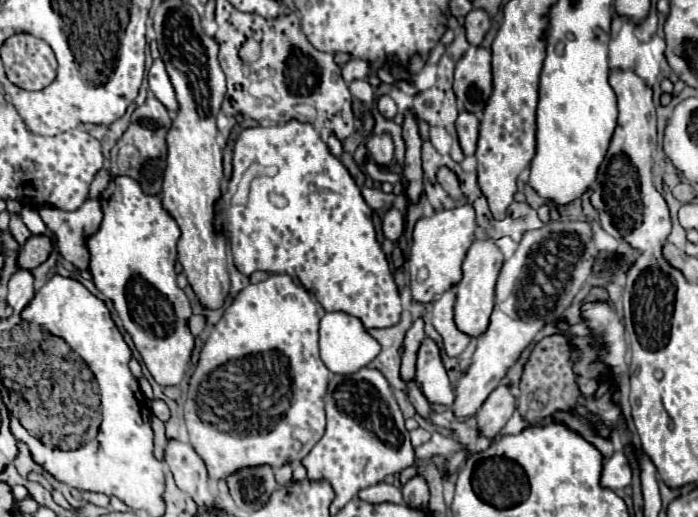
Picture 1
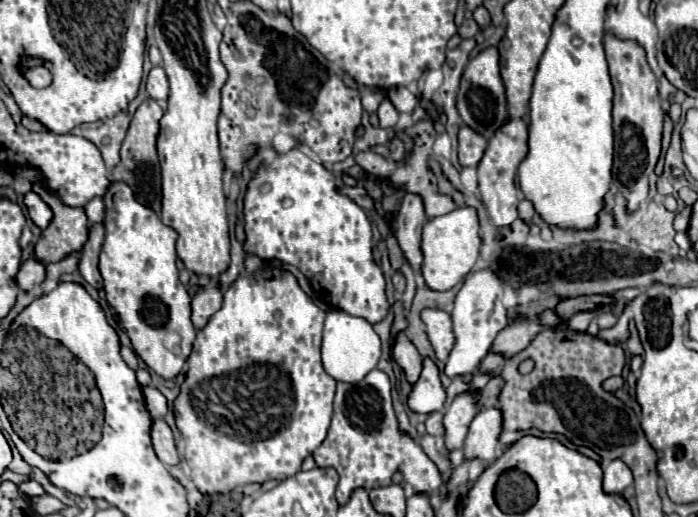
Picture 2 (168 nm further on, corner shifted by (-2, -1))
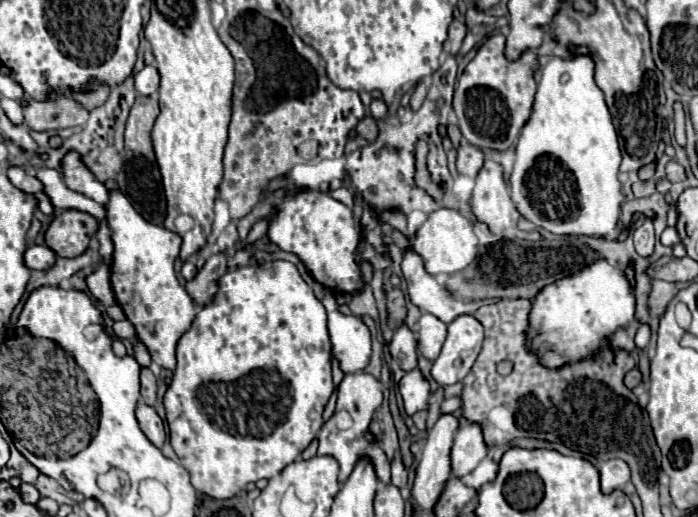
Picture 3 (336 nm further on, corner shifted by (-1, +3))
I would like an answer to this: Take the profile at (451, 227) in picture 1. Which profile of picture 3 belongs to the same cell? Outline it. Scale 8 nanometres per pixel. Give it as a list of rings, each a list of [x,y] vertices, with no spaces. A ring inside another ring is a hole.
[[[441,208],[429,214],[427,222],[417,230],[413,238],[415,252],[423,258],[425,270],[429,274],[455,274],[471,264],[477,252],[477,236],[473,232],[471,220],[467,220],[461,212],[451,208]]]

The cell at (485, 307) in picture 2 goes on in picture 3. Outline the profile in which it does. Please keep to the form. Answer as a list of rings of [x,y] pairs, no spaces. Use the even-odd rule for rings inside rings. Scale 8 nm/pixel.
[[[461,314],[449,324],[449,334],[439,358],[431,368],[431,376],[441,384],[455,384],[467,376],[483,346],[483,324],[471,316]]]

